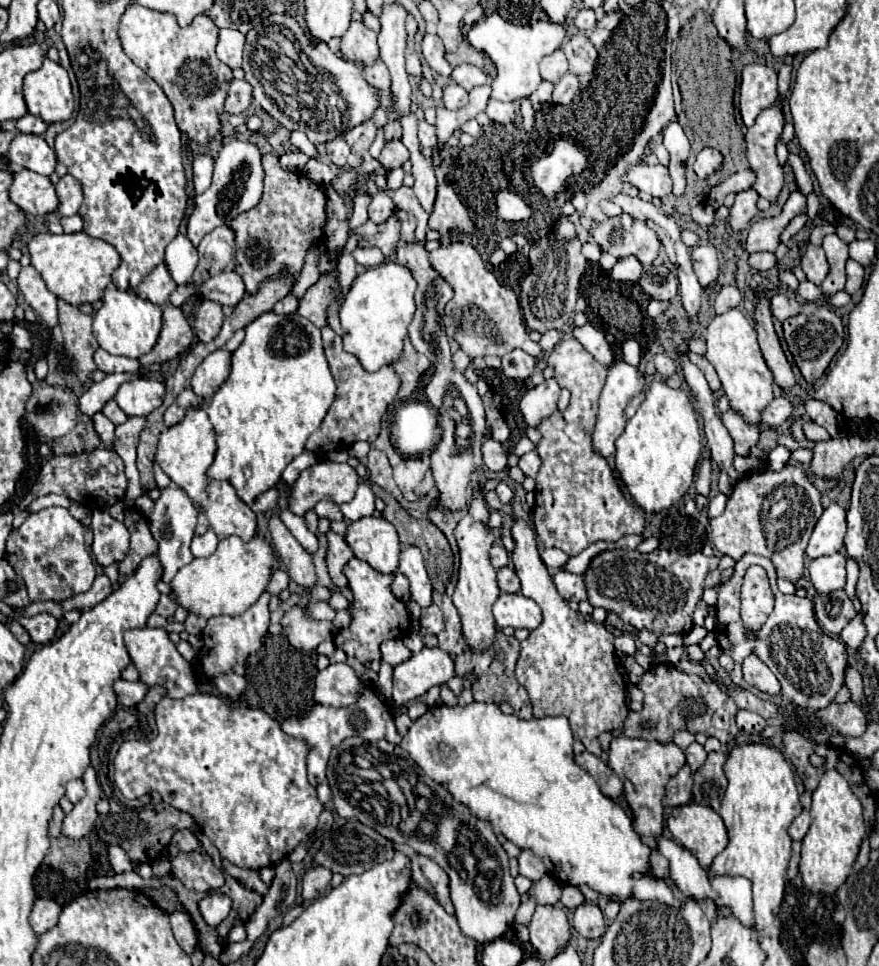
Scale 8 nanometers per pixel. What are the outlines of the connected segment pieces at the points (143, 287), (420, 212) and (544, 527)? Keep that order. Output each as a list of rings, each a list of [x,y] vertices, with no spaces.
[[[160,264],[154,268],[154,272],[136,288],[133,288],[130,293],[134,293],[158,306],[164,306],[168,296],[176,290],[176,282],[172,280],[166,264]]]
[[[400,186],[398,190],[390,190],[390,188],[382,188],[382,192],[386,192],[396,206],[402,206],[406,212],[412,212],[418,220],[418,230],[414,234],[414,242],[422,242],[424,234],[428,230],[428,212],[420,206],[418,198],[414,196],[414,190],[410,186]]]
[[[564,338],[548,356],[554,378],[572,394],[570,406],[540,424],[542,442],[536,446],[544,464],[536,476],[534,526],[546,548],[554,546],[576,556],[594,542],[616,542],[626,534],[644,532],[644,512],[622,494],[608,462],[592,450],[592,430],[598,414],[598,396],[606,382],[606,368],[576,340]]]

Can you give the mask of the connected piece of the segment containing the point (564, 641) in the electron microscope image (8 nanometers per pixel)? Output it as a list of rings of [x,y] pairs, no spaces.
[[[514,520],[512,538],[516,546],[510,558],[522,582],[522,594],[532,598],[544,614],[542,624],[520,644],[522,652],[516,664],[516,678],[530,696],[534,718],[564,714],[570,720],[574,738],[584,742],[590,754],[600,756],[602,748],[598,736],[620,728],[628,716],[626,682],[618,668],[614,636],[604,628],[604,624],[582,620],[582,616],[574,612],[562,596],[558,596],[552,576],[538,556],[536,534],[526,520]]]

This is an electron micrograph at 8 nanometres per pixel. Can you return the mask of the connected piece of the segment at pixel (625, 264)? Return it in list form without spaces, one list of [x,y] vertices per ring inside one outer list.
[[[636,256],[618,258],[618,262],[610,270],[610,276],[618,282],[636,282],[640,274],[642,274],[642,264]]]

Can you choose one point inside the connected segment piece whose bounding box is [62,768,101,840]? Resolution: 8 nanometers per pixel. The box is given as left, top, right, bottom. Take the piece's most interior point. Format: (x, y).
(79, 823)

